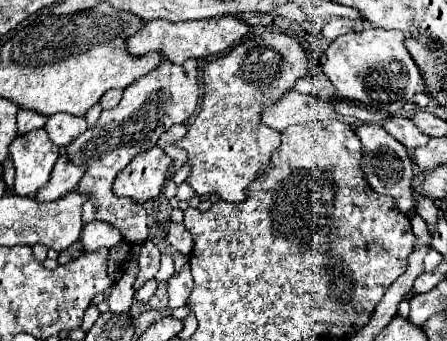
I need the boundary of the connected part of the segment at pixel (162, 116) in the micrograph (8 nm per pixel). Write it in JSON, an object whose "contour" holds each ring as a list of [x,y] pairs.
{"contour":[[[165,60],[161,66],[151,70],[145,78],[135,80],[129,88],[125,88],[123,100],[113,110],[103,110],[101,118],[95,126],[87,128],[75,142],[67,146],[63,152],[73,164],[85,164],[87,172],[79,182],[81,192],[91,192],[91,200],[83,206],[83,220],[103,220],[121,230],[127,242],[145,240],[149,234],[147,214],[143,204],[135,204],[129,198],[117,198],[111,192],[113,178],[141,152],[153,148],[161,134],[173,124],[183,124],[197,108],[201,98],[199,90],[199,62],[187,60],[177,66]]]}

